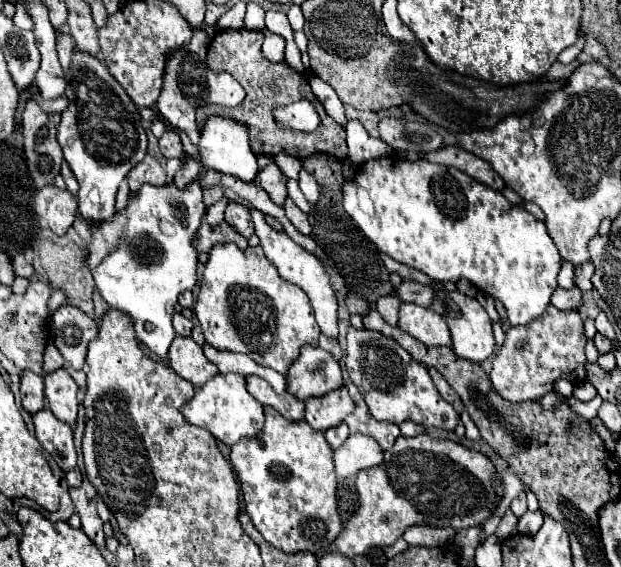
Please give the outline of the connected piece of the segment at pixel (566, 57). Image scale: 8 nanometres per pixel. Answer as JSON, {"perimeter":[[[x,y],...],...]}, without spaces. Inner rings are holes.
{"perimeter":[[[579,29],[579,37],[577,37],[575,45],[567,47],[567,49],[559,55],[559,61],[561,61],[561,63],[565,63],[565,65],[567,65],[567,63],[571,63],[571,61],[575,61],[575,59],[577,59],[577,55],[581,53],[583,45],[585,45],[585,33]]]}

